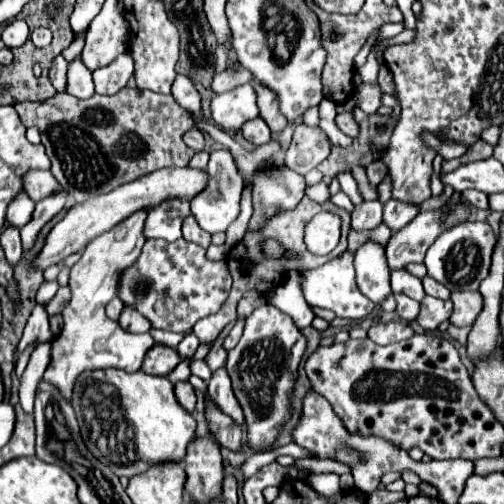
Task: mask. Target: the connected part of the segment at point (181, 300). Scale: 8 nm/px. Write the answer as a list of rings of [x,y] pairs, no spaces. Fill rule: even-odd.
[[[148,239],[138,261],[122,273],[120,299],[136,307],[152,327],[188,333],[202,317],[216,313],[228,299],[232,277],[224,261],[208,261],[206,249],[196,243],[178,239],[174,243]]]

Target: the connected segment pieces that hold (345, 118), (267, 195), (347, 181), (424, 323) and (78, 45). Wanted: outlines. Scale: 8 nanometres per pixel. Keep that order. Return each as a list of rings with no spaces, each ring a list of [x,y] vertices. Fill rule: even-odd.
[[[348,109],[348,111],[344,111],[344,113],[338,113],[336,123],[338,123],[340,131],[346,133],[348,137],[352,137],[352,139],[358,137],[358,133],[360,133],[360,125],[358,125],[358,121],[356,121],[352,109]]]
[[[288,167],[274,169],[272,175],[256,173],[256,183],[252,189],[254,215],[248,229],[264,223],[264,219],[270,217],[270,213],[274,213],[278,207],[294,209],[306,197],[306,187],[304,177]]]
[[[340,173],[338,175],[338,181],[340,181],[340,187],[342,187],[342,191],[352,199],[352,203],[354,205],[360,205],[360,193],[358,193],[358,189],[356,189],[356,181],[354,181],[354,177],[352,175],[348,175],[348,173]]]
[[[424,297],[424,301],[420,303],[420,313],[416,317],[416,323],[424,329],[424,331],[436,331],[440,327],[442,321],[450,319],[452,315],[452,301],[442,301],[436,297]]]
[[[80,33],[80,35],[76,37],[76,41],[62,53],[62,57],[64,57],[68,63],[76,61],[76,59],[80,57],[80,53],[82,53],[82,47],[84,47],[84,33]]]

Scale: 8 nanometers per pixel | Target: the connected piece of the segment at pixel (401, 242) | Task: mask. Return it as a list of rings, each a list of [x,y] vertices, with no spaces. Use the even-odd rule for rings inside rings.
[[[458,205],[458,209],[448,215],[446,223],[442,223],[440,211],[428,211],[416,215],[412,223],[408,223],[404,229],[400,229],[390,237],[390,243],[386,247],[388,265],[392,269],[402,269],[408,263],[422,263],[424,253],[428,251],[432,241],[436,241],[436,237],[444,229],[450,229],[452,225],[466,219],[468,219],[468,209],[464,209],[462,205]]]

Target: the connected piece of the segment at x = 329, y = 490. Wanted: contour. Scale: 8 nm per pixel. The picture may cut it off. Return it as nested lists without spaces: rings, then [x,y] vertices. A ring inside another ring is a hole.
[[[312,473],[308,477],[308,483],[312,485],[312,489],[316,489],[318,493],[332,497],[336,493],[340,493],[340,477],[336,473]]]

